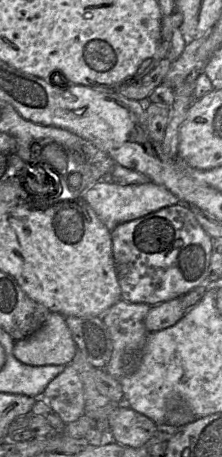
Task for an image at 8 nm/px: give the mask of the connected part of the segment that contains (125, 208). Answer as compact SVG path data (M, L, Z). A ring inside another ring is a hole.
M100 180L86 190L81 198L91 206L110 232L120 224L144 217L180 202L177 196L167 188L151 181L139 185L120 185L110 180Z

